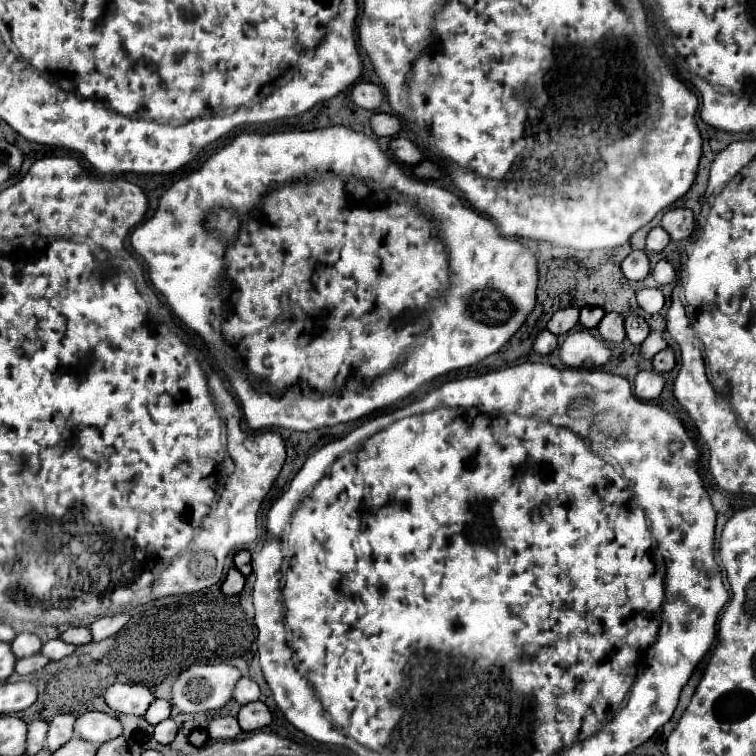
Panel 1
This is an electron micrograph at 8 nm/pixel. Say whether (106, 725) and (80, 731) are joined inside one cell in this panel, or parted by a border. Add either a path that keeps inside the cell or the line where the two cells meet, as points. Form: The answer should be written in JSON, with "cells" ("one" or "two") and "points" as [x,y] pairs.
{"cells":"one","points":[[93,732]]}

